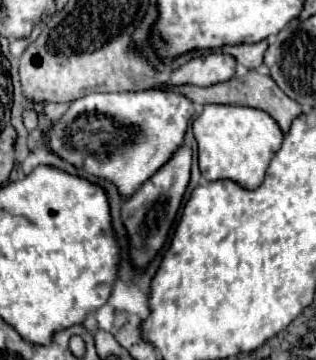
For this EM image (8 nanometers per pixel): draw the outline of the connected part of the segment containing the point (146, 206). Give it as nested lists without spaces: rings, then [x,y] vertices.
[[[180,145],[174,155],[164,163],[122,207],[122,219],[130,237],[130,257],[136,267],[146,267],[166,241],[166,235],[178,213],[182,195],[190,181],[192,151],[188,145]]]

